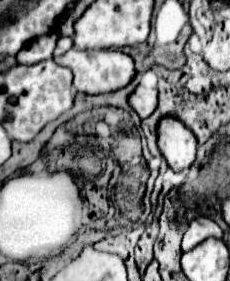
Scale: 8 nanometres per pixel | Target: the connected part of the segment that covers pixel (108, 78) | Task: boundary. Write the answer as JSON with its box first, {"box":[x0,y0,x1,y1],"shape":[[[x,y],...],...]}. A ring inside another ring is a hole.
{"box":[54,50,134,94],"shape":[[[68,50],[54,58],[74,74],[74,88],[84,94],[102,94],[124,88],[134,78],[134,62],[116,50]]]}

